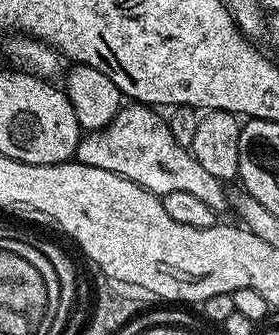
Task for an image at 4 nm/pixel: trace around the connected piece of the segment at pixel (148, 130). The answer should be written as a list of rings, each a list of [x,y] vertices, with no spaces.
[[[139,103],[125,104],[106,123],[106,127],[85,132],[76,148],[75,160],[90,167],[102,167],[102,171],[114,171],[114,175],[122,175],[138,187],[156,194],[163,199],[170,191],[187,191],[197,199],[202,199],[206,207],[210,207],[217,215],[223,214],[230,205],[229,194],[224,194],[222,181],[210,175],[198,163],[189,150],[175,142],[174,135],[167,120],[159,117],[155,108]]]

